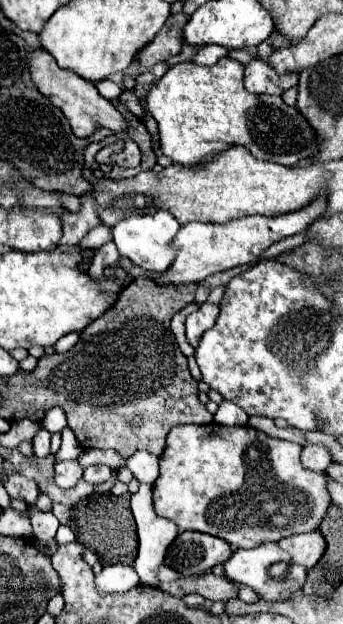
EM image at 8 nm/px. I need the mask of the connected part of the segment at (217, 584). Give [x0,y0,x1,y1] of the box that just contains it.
[158,572,238,602]

